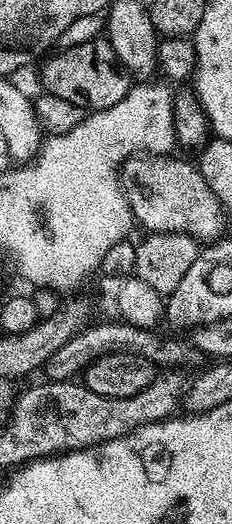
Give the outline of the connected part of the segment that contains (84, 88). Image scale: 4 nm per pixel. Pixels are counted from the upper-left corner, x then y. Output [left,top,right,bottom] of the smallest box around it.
[41,37,132,112]

